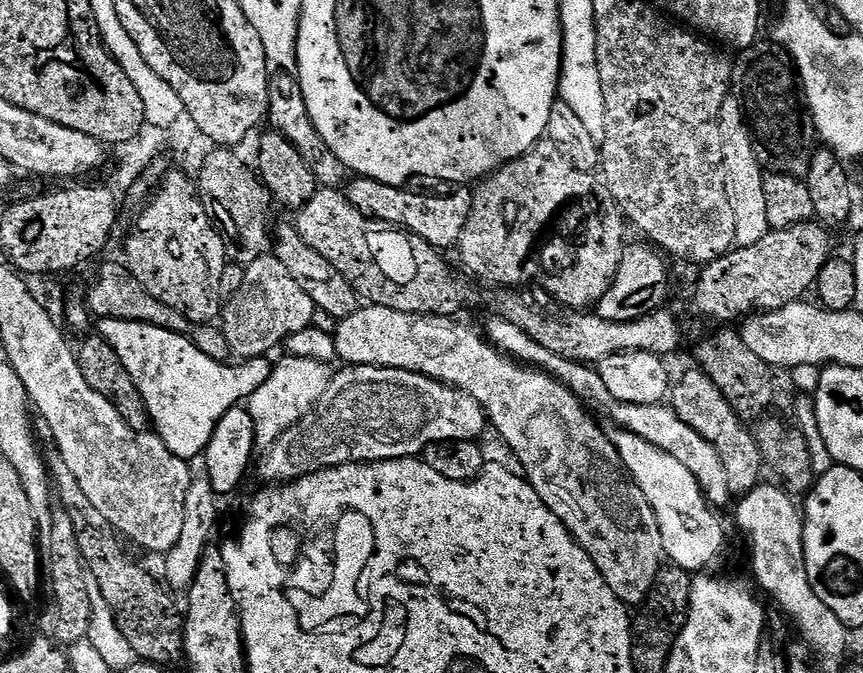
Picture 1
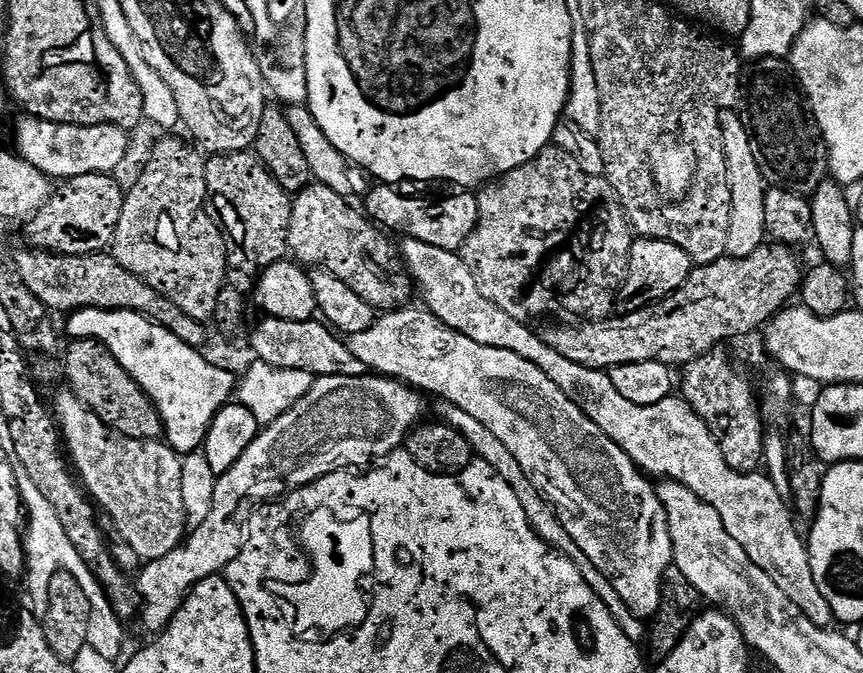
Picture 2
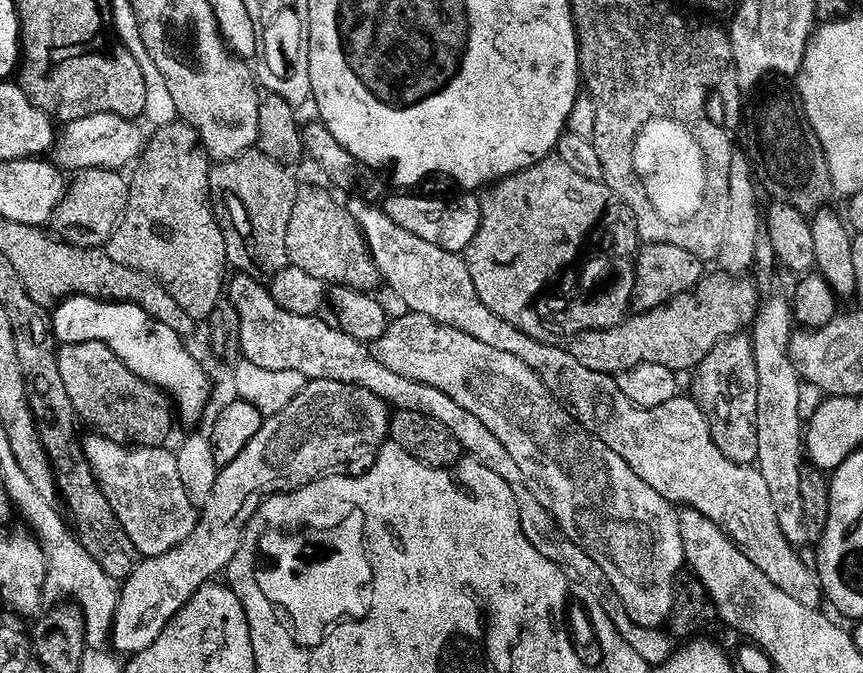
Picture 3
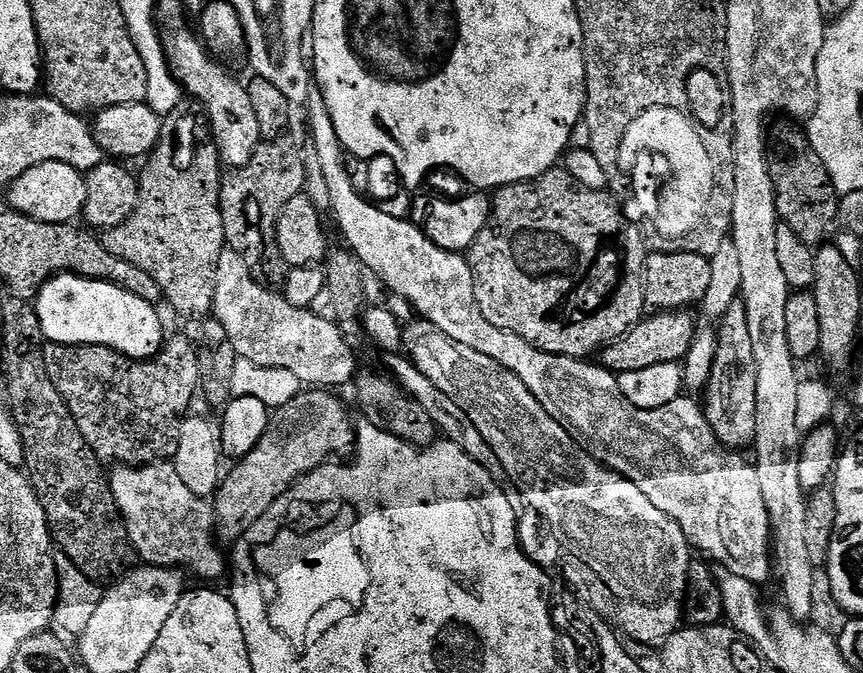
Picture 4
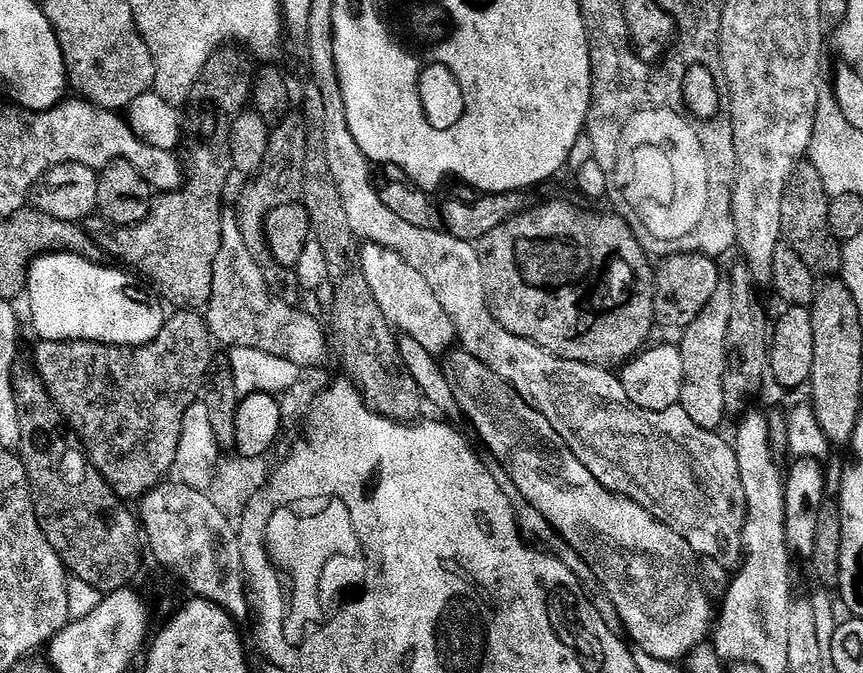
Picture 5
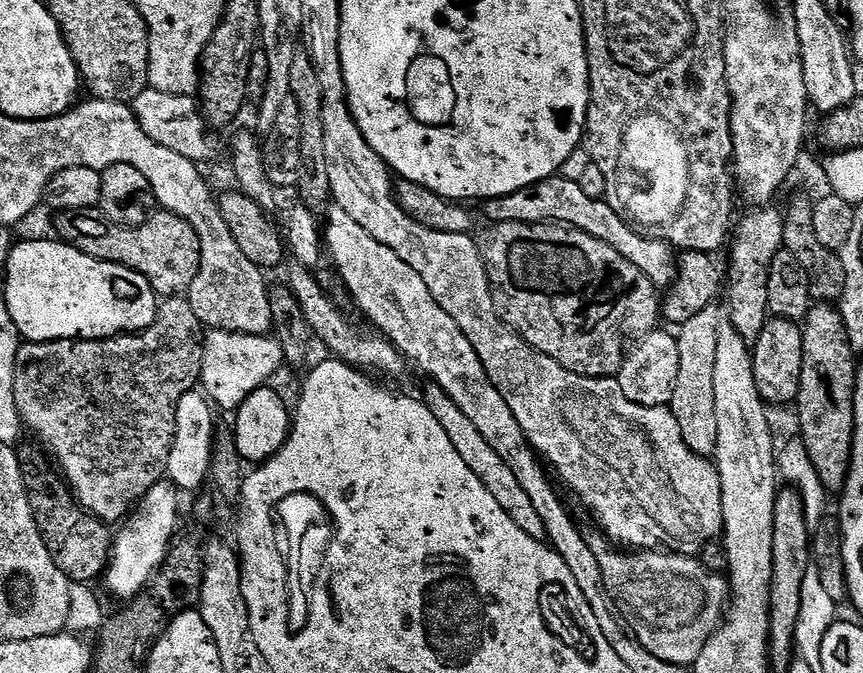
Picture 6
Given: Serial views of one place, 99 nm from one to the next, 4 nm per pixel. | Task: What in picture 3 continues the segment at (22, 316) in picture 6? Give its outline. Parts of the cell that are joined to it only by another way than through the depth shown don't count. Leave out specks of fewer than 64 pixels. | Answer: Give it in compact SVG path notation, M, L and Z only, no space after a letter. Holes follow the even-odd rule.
M70 296L55 305L51 313L52 335L60 344L102 342L134 374L164 389L175 407L188 420L196 420L208 404L208 376L188 353L185 341L170 326L162 326L146 310L133 304L95 300L89 296Z

